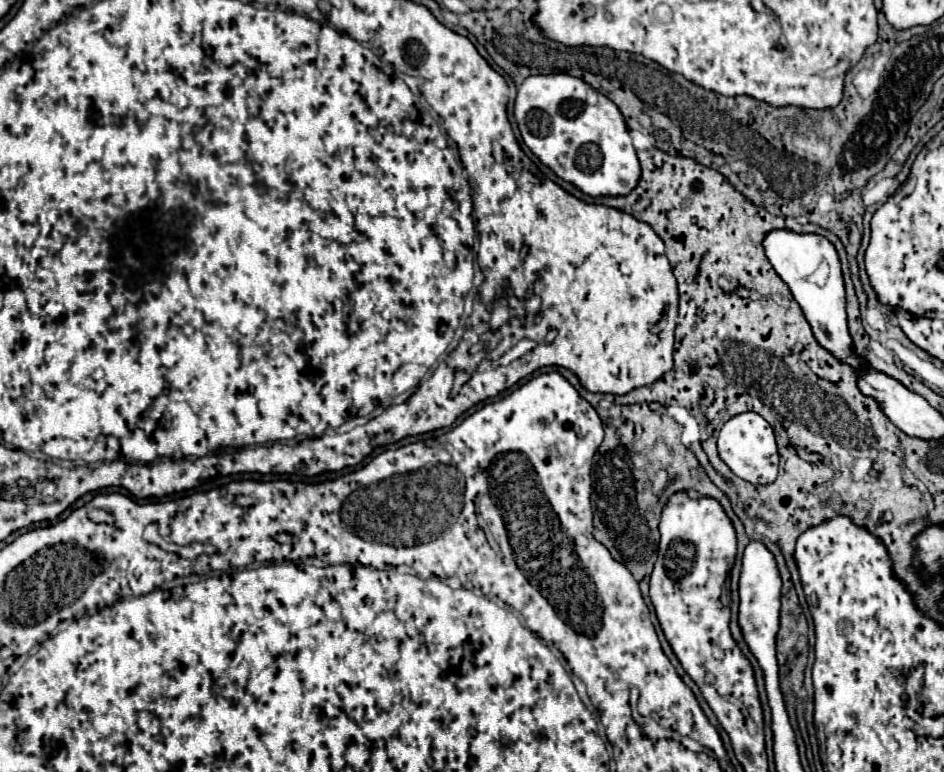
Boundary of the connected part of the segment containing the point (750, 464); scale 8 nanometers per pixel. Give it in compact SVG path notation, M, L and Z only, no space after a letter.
M744 412L728 420L718 434L718 452L736 476L748 480L750 484L768 484L768 478L778 475L778 448L772 427L762 418L754 420L756 416L758 414L754 412Z

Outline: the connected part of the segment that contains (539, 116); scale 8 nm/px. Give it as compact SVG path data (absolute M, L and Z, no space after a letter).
M538 74L526 78L518 86L518 96L514 104L514 118L520 128L524 144L532 150L534 156L540 158L556 176L574 184L588 196L624 196L628 194L640 180L640 164L636 158L636 150L632 146L632 138L628 134L626 122L606 96L594 92L586 82L574 78L570 74Z

